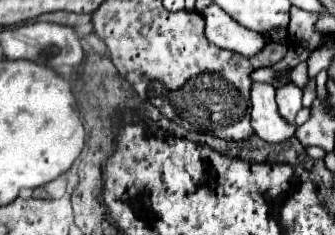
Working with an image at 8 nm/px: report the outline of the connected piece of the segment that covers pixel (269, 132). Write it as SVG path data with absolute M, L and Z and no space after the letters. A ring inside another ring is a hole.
M266 82L252 84L252 128L266 142L284 142L294 136L296 126L286 124L278 116L278 108L274 102L276 88Z

